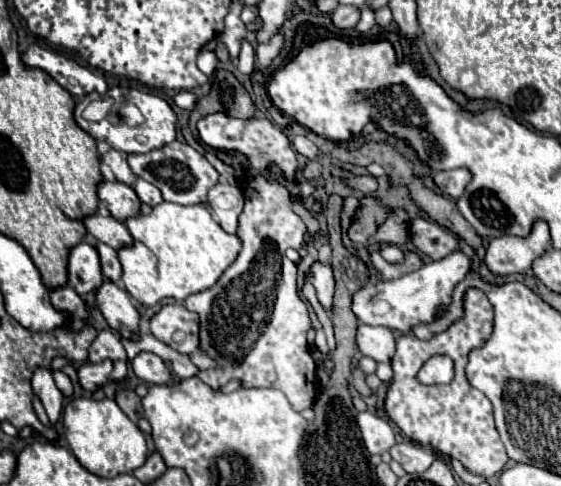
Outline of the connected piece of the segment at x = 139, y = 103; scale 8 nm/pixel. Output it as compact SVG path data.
M131 90L131 94L129 94L127 98L129 98L129 100L141 110L141 114L145 116L145 122L143 122L139 128L129 128L129 126L123 124L123 122L97 122L97 124L85 122L83 116L81 116L81 112L83 112L85 106L91 102L89 96L85 96L81 102L77 102L77 106L75 106L75 120L77 120L77 124L79 124L87 134L91 134L95 140L99 140L99 138L101 138L101 140L107 140L111 148L115 148L115 150L119 150L119 152L125 152L125 154L143 154L143 152L149 152L149 150L153 150L153 148L161 148L161 146L165 146L165 144L169 144L169 142L173 142L173 140L177 138L179 118L177 118L175 110L173 110L163 98L159 98L159 96L155 96L155 94L145 94L145 92L139 92L139 90Z

